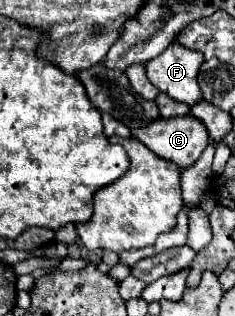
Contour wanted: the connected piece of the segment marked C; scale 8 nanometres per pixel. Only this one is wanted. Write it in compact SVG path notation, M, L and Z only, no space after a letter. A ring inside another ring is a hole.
M191 115L173 117L173 119L157 117L155 121L151 121L151 125L133 129L131 133L133 133L135 139L139 139L143 145L147 145L155 155L159 155L159 157L163 157L167 161L173 161L181 169L187 169L189 165L193 165L201 157L203 149L209 143L209 133L207 133L205 125L199 119L191 117Z

